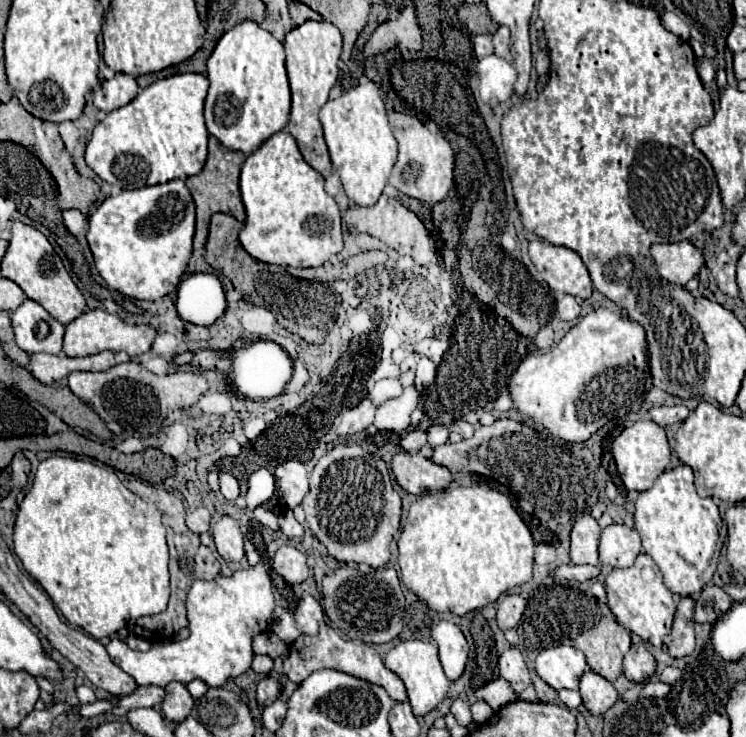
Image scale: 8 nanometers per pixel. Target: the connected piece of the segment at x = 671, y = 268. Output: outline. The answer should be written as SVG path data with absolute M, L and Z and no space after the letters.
M691 241L653 245L651 255L659 269L659 275L677 285L685 285L705 265L703 251Z

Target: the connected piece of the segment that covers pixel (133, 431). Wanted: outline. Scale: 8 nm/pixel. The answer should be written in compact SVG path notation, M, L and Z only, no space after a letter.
M135 361L115 365L99 373L75 371L67 377L67 385L103 421L117 421L129 435L137 439L155 435L169 413L181 407L195 405L201 399L201 395L205 395L209 389L207 379L201 373L173 373L159 377Z

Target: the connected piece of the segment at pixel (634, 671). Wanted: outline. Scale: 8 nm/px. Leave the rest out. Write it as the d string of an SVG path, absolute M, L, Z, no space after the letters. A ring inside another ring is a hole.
M633 641L631 649L627 651L625 659L623 659L623 673L629 681L633 683L643 683L647 681L657 669L655 657L651 655L651 651L647 649L645 641Z

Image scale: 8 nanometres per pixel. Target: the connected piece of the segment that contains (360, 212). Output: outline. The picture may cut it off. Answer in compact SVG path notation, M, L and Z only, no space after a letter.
M379 199L373 207L349 207L343 215L343 221L349 225L351 231L363 231L369 233L377 239L381 239L387 247L395 249L401 255L411 255L419 265L427 265L429 261L435 259L435 247L433 241L423 225L423 221L409 211L407 207L403 207L399 201L395 199Z

